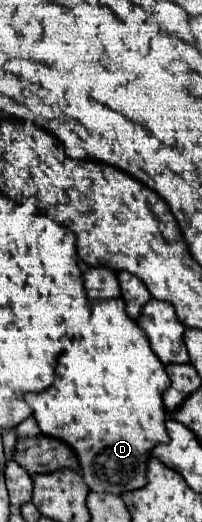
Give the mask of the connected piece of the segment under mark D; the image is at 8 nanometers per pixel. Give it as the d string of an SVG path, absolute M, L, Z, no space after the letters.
M111 298L91 304L91 320L83 328L83 346L75 352L63 352L55 368L53 384L39 394L25 394L25 402L33 410L33 418L45 436L63 440L75 450L81 464L81 474L91 492L123 494L139 490L147 484L149 452L157 444L167 444L165 430L167 412L163 406L163 392L169 386L165 366L151 350L147 336L139 330L139 324L127 316L123 298Z

